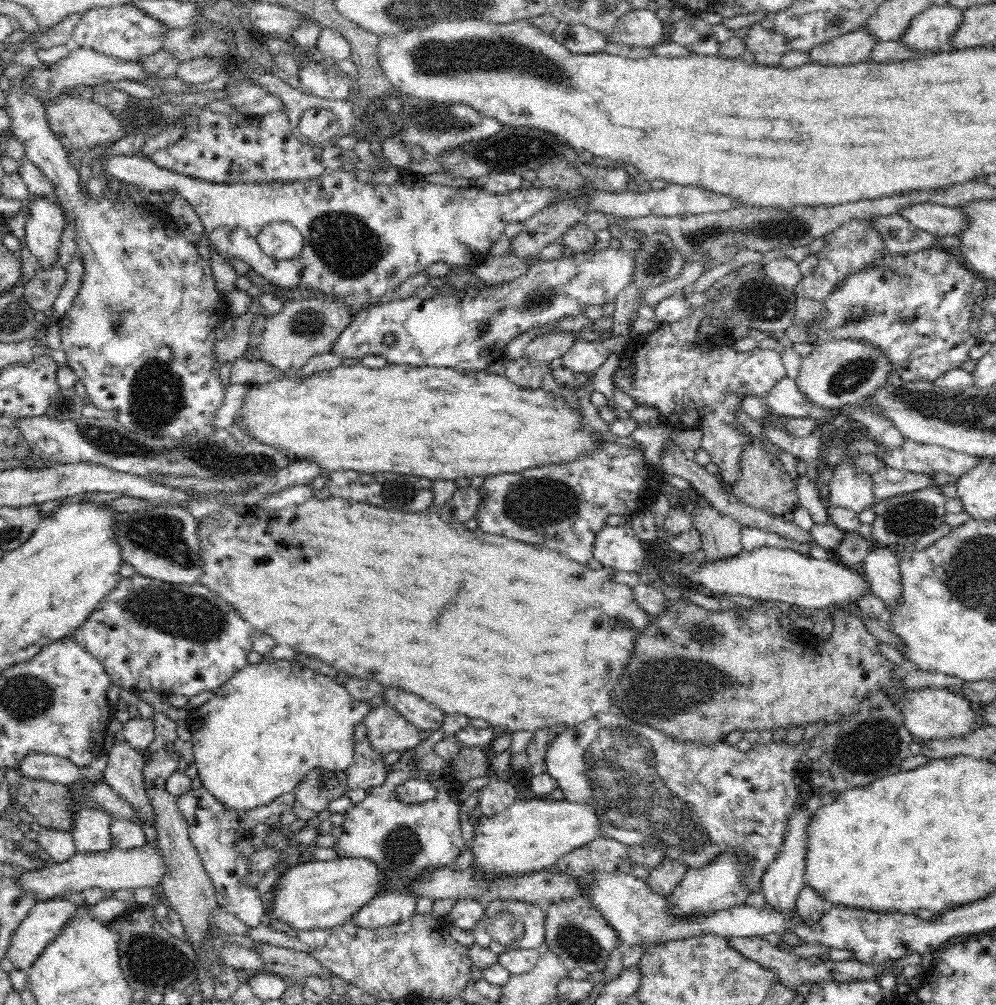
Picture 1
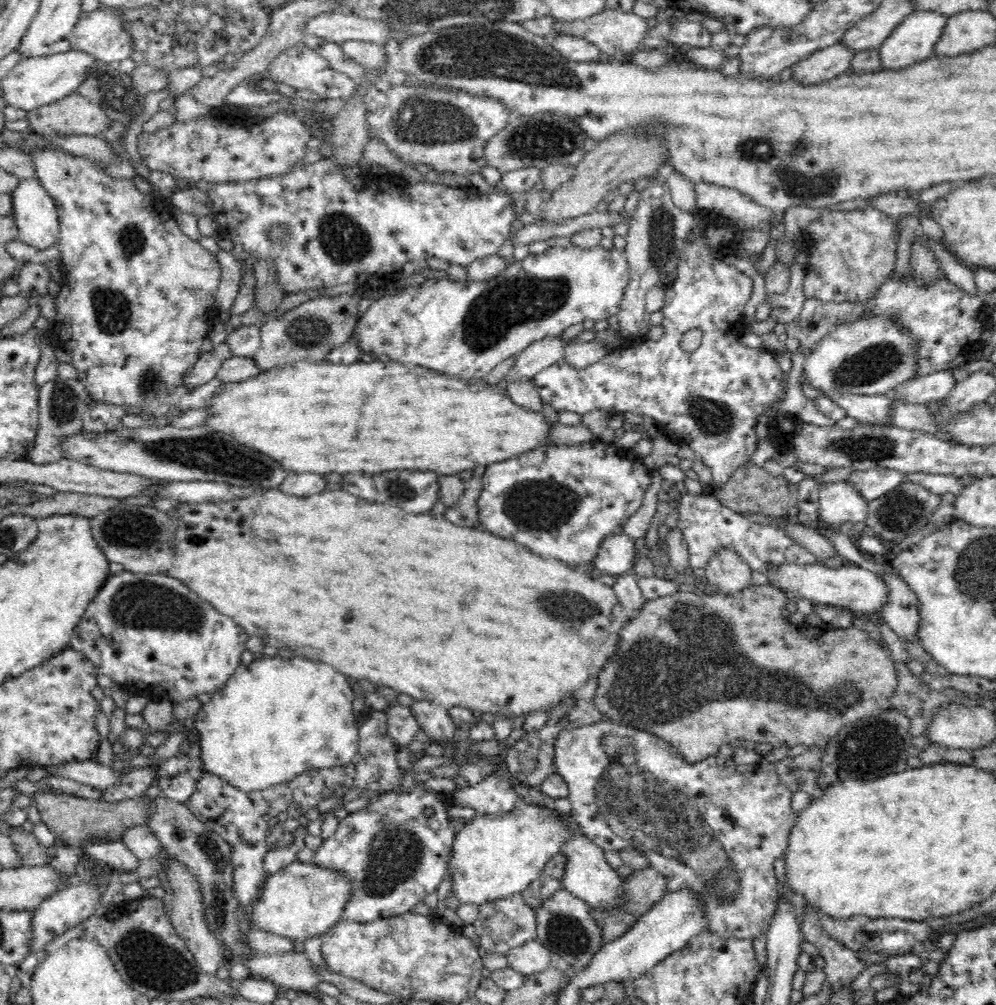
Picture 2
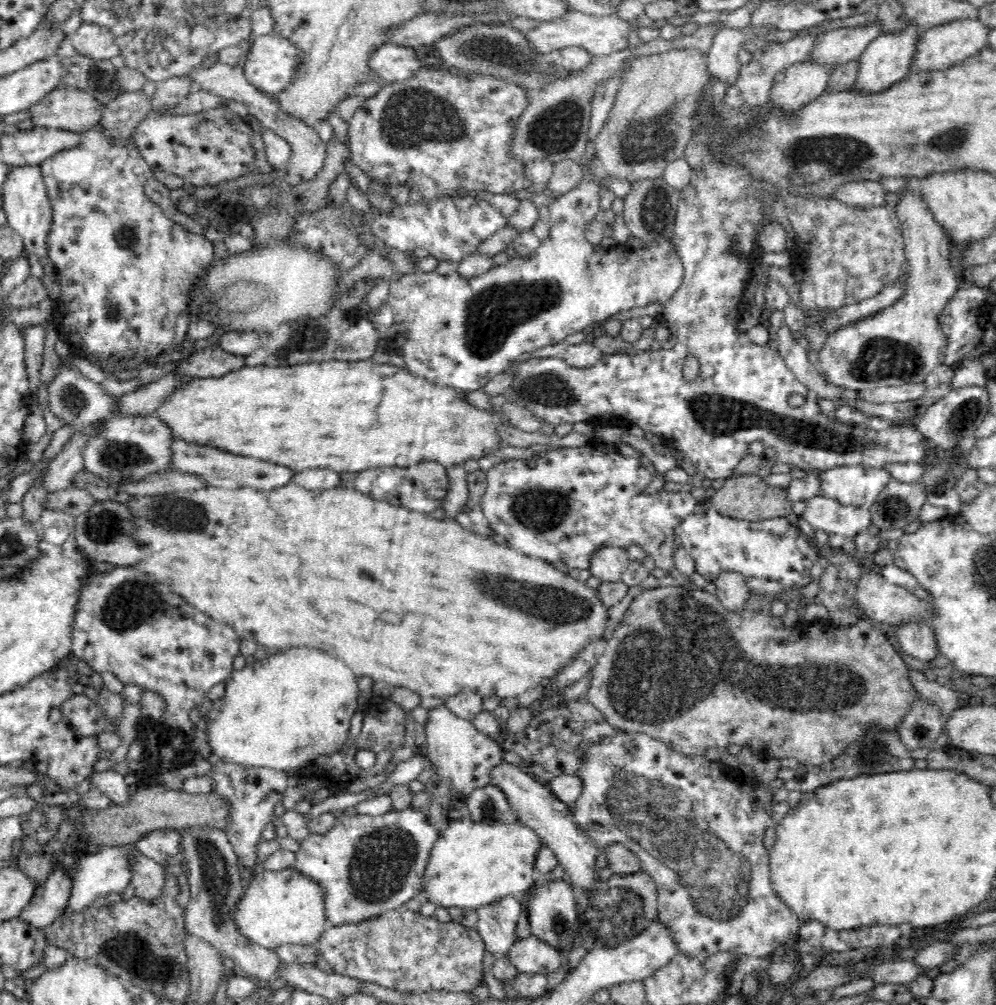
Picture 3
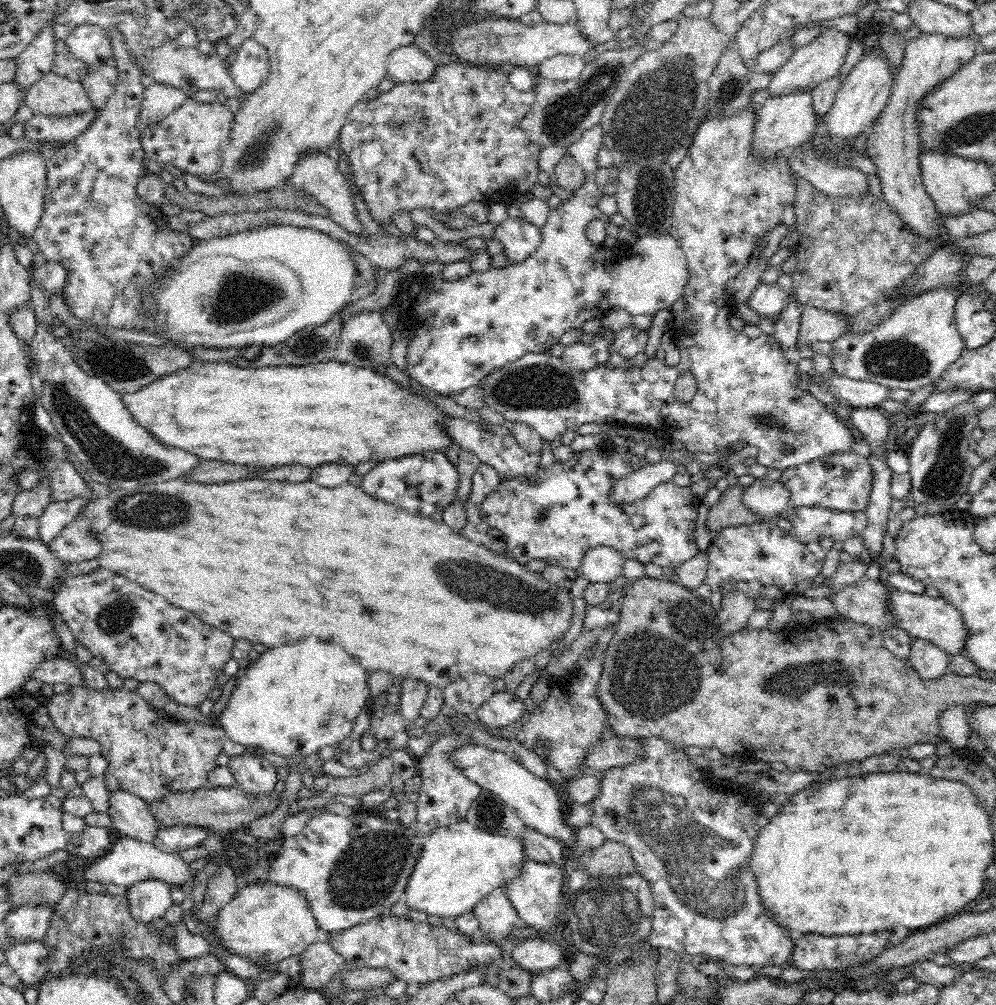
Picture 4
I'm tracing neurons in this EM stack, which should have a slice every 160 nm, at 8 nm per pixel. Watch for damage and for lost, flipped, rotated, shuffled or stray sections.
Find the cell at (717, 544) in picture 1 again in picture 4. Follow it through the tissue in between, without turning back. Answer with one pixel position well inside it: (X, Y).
(736, 608)

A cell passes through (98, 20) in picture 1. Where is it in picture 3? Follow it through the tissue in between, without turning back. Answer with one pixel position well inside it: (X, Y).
(97, 42)

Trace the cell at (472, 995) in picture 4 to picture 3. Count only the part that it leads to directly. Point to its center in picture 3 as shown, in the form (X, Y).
(424, 1003)

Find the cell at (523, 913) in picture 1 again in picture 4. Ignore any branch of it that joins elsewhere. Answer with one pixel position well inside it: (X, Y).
(498, 920)

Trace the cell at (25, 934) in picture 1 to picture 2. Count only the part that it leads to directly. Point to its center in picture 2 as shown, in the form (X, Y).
(63, 910)

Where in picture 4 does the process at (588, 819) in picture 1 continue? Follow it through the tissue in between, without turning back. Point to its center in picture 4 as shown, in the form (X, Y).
(459, 865)

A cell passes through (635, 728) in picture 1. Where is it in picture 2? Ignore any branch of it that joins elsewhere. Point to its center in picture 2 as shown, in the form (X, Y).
(713, 825)

